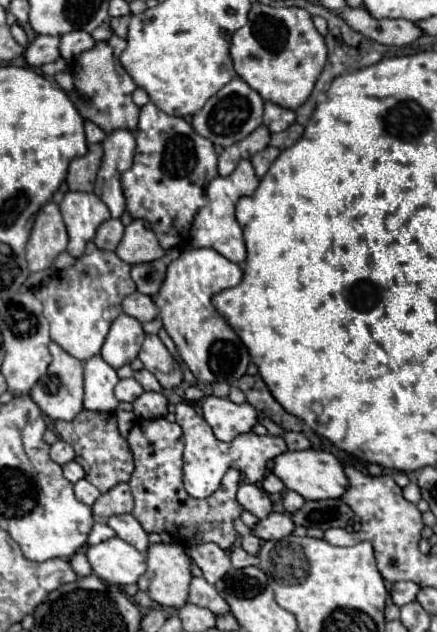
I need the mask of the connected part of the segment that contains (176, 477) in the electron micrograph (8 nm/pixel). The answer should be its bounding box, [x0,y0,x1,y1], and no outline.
[128,417,242,551]

